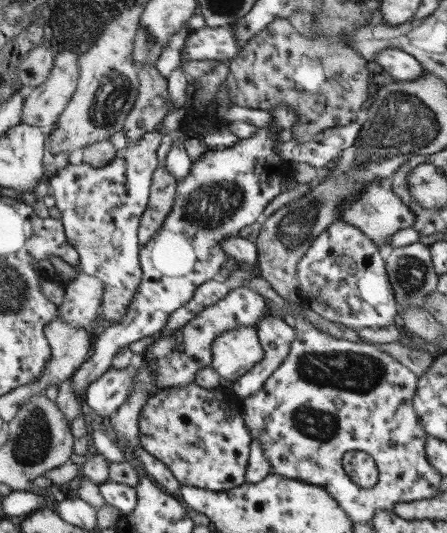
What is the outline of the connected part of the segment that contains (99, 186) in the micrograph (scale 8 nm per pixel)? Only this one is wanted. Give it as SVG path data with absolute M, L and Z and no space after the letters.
M184 107L171 110L163 118L165 121L163 134L156 132L159 126L156 126L153 132L141 132L141 136L135 140L135 144L129 144L126 148L117 151L115 158L109 164L105 164L103 168L93 168L87 162L81 164L69 163L66 168L60 168L53 176L48 178L51 195L55 198L55 206L61 212L61 222L64 226L66 239L80 254L79 271L99 277L105 283L105 292L103 292L100 310L101 315L108 321L123 321L123 317L129 309L129 303L139 289L138 284L141 283L143 272L139 260L138 228L141 216L148 203L153 173L155 169L160 167L156 155L157 149L163 141L162 136L179 134L181 121L185 115L187 115L187 110Z

